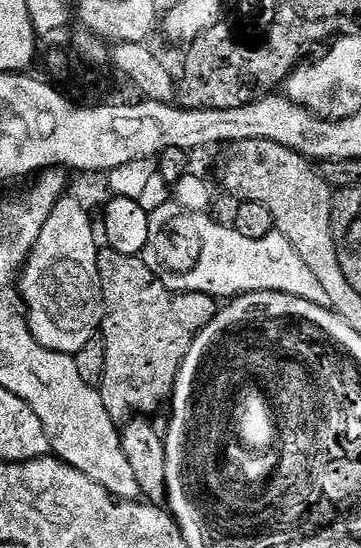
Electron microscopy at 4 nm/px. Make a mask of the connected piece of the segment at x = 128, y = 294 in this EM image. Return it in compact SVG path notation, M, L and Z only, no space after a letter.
M109 248L98 251L98 289L102 291L104 311L100 323L100 345L104 349L100 393L106 414L115 420L150 416L146 414L160 409L162 401L171 397L171 379L177 375L194 335L200 333L218 313L219 303L207 294L172 291L143 264L141 257L121 254Z

